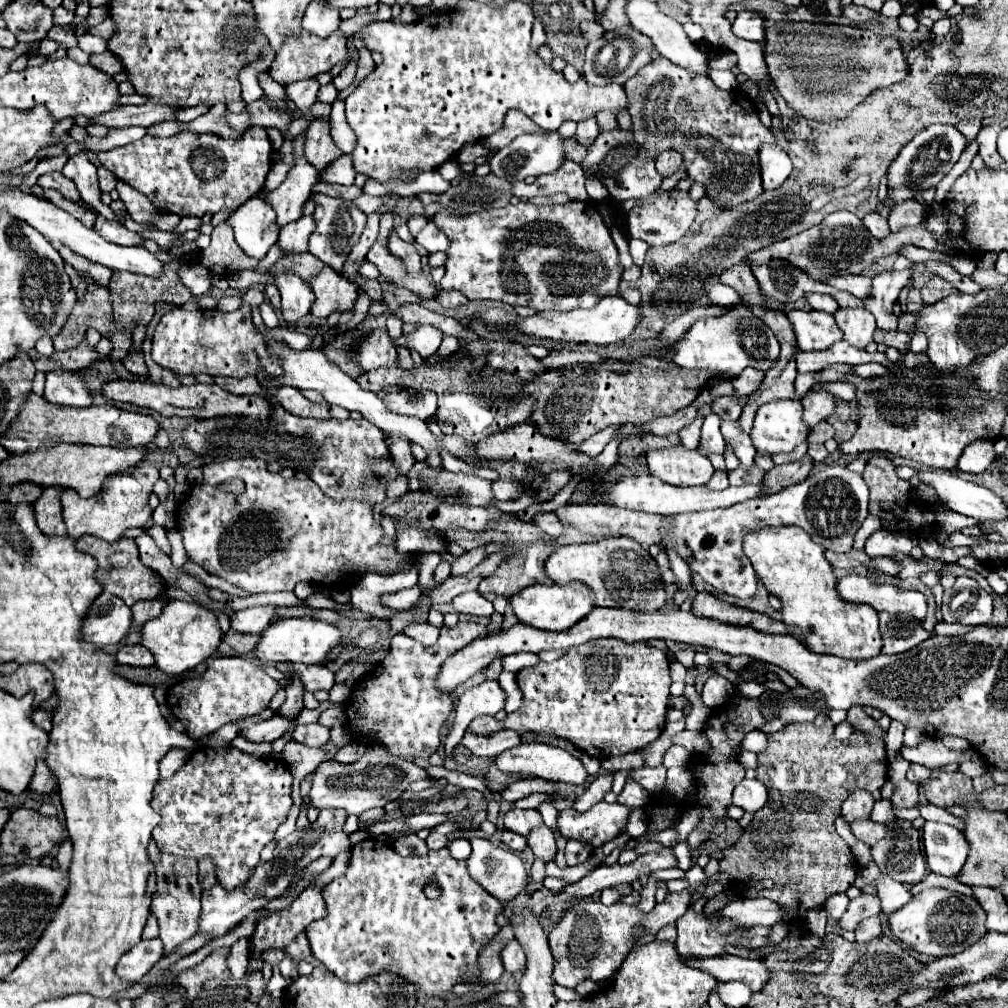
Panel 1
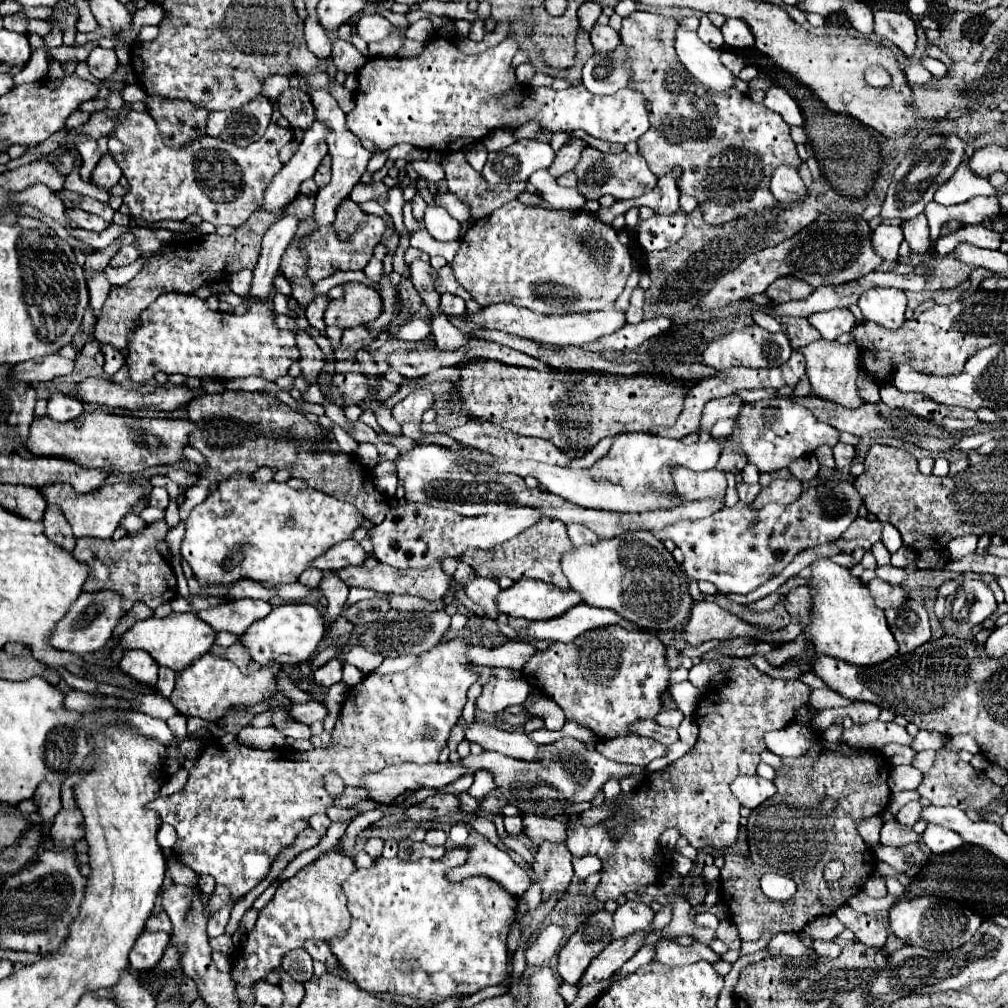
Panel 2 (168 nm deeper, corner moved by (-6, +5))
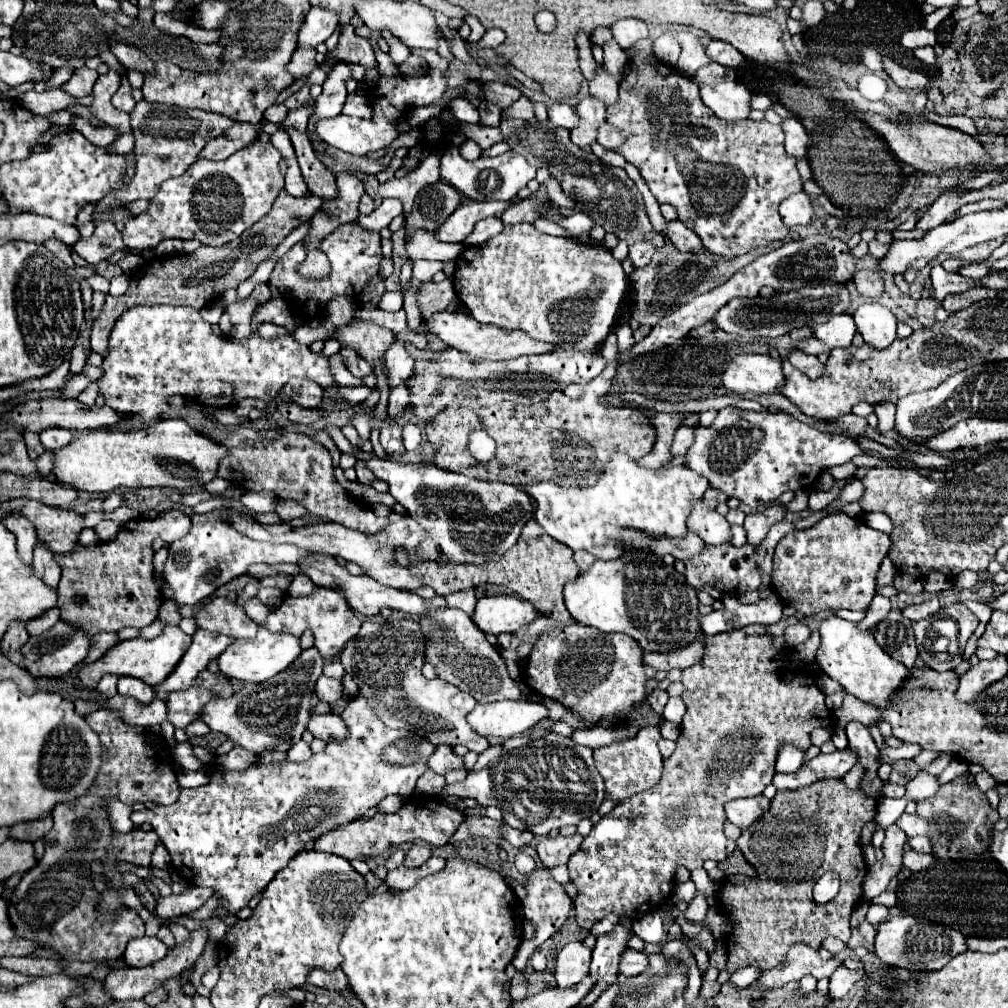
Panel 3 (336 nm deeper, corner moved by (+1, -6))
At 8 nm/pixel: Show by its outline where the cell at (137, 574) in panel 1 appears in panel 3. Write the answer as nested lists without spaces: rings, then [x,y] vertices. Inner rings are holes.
[[[166,510],[154,520],[130,520],[118,528],[118,534],[96,546],[78,544],[68,554],[56,554],[54,560],[62,568],[58,586],[60,620],[82,630],[86,636],[98,632],[118,632],[120,628],[144,628],[158,616],[158,608],[164,600],[162,592],[154,584],[152,566],[152,542],[157,538],[172,543],[184,538],[190,531],[191,519],[180,510]],[[170,522],[178,522],[170,526]]]

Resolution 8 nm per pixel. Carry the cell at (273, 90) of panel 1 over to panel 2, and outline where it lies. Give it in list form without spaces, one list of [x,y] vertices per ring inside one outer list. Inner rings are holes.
[[[291,87],[291,93],[281,93],[277,105],[281,115],[291,123],[291,127],[309,129],[309,125],[313,125],[313,103],[309,101],[309,95],[301,89]]]

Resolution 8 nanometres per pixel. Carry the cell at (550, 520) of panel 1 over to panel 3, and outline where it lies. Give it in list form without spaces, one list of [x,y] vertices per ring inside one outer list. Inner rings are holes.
[[[578,550],[578,552],[574,552],[574,560],[576,560],[576,564],[580,566],[580,572],[586,572],[590,566],[592,566],[592,562],[596,560],[590,552],[582,552],[582,550]]]

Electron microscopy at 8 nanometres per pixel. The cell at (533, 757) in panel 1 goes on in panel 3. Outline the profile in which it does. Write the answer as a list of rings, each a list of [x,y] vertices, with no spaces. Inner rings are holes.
[[[394,618],[386,622],[366,620],[358,636],[342,650],[340,662],[346,674],[358,682],[358,696],[366,696],[388,728],[414,732],[436,746],[464,744],[478,754],[490,747],[486,738],[478,736],[466,724],[466,716],[476,706],[476,700],[444,680],[426,680],[422,676],[424,632],[412,618]]]

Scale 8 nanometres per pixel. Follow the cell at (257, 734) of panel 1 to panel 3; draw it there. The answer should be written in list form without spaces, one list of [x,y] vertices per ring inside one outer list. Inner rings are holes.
[[[312,714],[308,730],[314,734],[314,738],[320,738],[324,742],[342,740],[348,736],[346,722],[338,714]]]

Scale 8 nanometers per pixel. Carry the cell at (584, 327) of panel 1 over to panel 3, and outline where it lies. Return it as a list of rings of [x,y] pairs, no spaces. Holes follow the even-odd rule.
[[[446,310],[438,312],[438,314],[430,316],[424,322],[424,326],[426,326],[428,334],[438,336],[450,348],[456,348],[462,354],[470,356],[470,360],[510,360],[510,358],[518,358],[522,354],[538,354],[538,352],[554,350],[552,344],[542,344],[538,340],[530,340],[530,336],[526,336],[524,332],[506,334],[500,328],[494,328],[492,324],[480,324],[470,314],[462,314],[462,312],[446,312]]]

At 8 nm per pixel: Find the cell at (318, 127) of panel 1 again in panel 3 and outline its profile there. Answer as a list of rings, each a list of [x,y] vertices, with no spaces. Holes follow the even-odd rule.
[[[284,190],[280,192],[278,200],[274,202],[272,210],[258,222],[254,224],[250,230],[246,230],[236,242],[230,242],[222,248],[206,248],[200,246],[196,252],[188,254],[188,256],[160,256],[154,258],[150,262],[150,266],[146,264],[132,280],[130,286],[126,290],[126,294],[114,298],[110,294],[106,294],[106,302],[102,306],[100,316],[96,318],[94,326],[92,326],[92,350],[100,352],[102,356],[106,356],[106,348],[108,348],[108,338],[110,332],[114,328],[114,322],[118,320],[118,316],[138,304],[146,304],[146,306],[156,306],[156,304],[168,304],[168,306],[190,306],[200,310],[206,302],[210,302],[212,298],[218,298],[224,290],[228,288],[238,288],[246,278],[252,276],[252,272],[256,270],[256,266],[264,260],[268,260],[272,256],[272,252],[278,248],[278,244],[302,222],[306,222],[308,218],[312,218],[322,206],[322,200],[318,196],[304,196],[300,200],[286,200]]]

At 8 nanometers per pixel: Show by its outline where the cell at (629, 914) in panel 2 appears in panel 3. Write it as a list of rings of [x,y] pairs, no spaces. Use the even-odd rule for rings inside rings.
[[[620,924],[608,936],[600,936],[592,950],[592,966],[590,978],[594,984],[604,982],[612,986],[618,982],[618,956],[626,950],[626,940],[630,938],[630,930],[624,930]]]

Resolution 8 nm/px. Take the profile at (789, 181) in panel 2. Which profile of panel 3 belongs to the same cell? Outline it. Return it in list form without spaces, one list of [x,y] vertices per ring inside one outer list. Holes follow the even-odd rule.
[[[806,192],[802,196],[788,196],[780,204],[780,216],[786,226],[806,226],[814,216],[814,204]]]

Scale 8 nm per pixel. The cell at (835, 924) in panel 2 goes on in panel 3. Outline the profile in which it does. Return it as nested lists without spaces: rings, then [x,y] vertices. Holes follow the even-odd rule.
[[[796,944],[790,948],[784,964],[768,972],[762,972],[754,984],[758,984],[758,990],[764,988],[770,990],[770,988],[782,988],[788,982],[800,982],[806,974],[820,980],[828,978],[840,964],[842,962],[838,960],[822,960],[818,956],[818,950],[810,950],[804,944]]]

